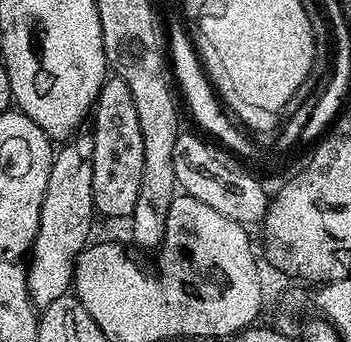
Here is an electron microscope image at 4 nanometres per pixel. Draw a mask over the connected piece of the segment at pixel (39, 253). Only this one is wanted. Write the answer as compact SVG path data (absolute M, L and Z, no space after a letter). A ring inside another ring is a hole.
M90 134L82 135L75 135L55 151L52 170L48 174L48 190L44 190L44 206L40 208L40 226L26 269L30 301L38 310L47 308L56 302L56 298L71 291L75 264L87 247L90 231L96 221L92 194L94 137Z

